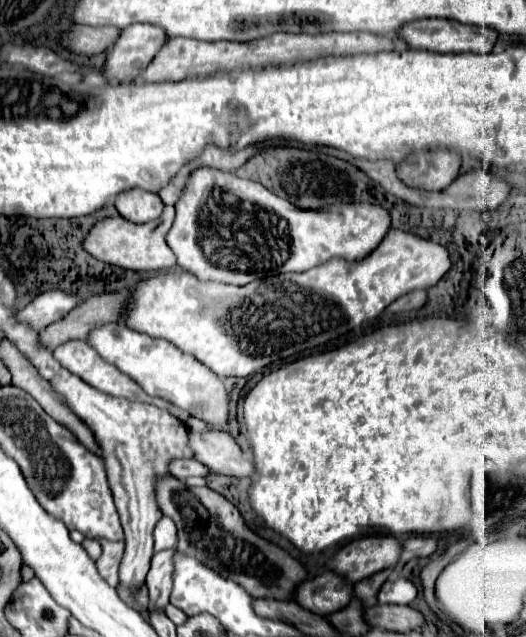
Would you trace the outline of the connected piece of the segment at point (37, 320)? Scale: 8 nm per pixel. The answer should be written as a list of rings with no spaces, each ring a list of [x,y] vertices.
[[[52,289],[52,291],[38,295],[32,303],[28,303],[22,311],[18,311],[16,319],[18,319],[18,323],[24,323],[24,325],[40,331],[40,329],[48,327],[50,323],[66,317],[78,303],[80,303],[80,299],[76,295],[68,295],[64,291]]]

